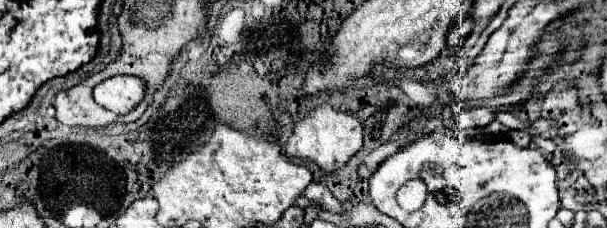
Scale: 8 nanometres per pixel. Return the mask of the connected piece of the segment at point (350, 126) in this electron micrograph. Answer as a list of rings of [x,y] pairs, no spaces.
[[[323,102],[311,108],[305,118],[295,122],[293,134],[285,146],[287,156],[299,156],[313,160],[323,172],[333,172],[349,162],[349,158],[363,148],[363,126],[353,112],[335,110],[331,104]]]

